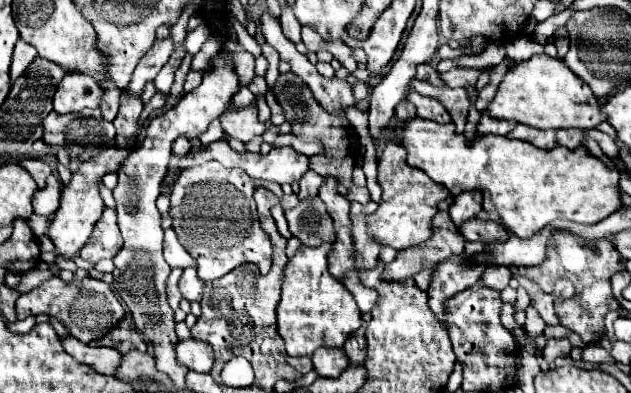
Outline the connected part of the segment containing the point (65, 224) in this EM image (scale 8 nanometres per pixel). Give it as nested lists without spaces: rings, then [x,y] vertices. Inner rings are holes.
[[[108,147],[108,149],[100,151],[94,159],[80,163],[78,169],[72,173],[70,183],[62,185],[62,205],[56,211],[56,215],[48,227],[48,237],[54,243],[56,257],[72,259],[74,255],[80,253],[80,249],[84,247],[84,243],[88,241],[88,237],[94,229],[94,223],[100,219],[102,207],[104,207],[104,203],[98,195],[98,179],[102,179],[110,171],[118,171],[118,167],[125,162],[126,158],[126,151],[120,150],[118,147]]]

